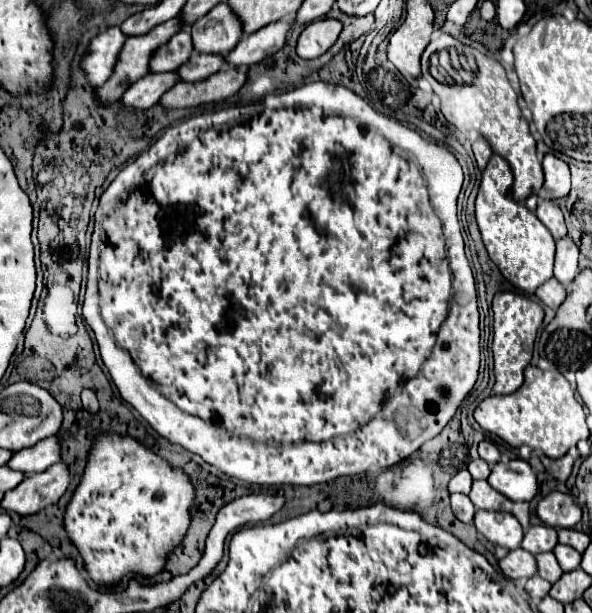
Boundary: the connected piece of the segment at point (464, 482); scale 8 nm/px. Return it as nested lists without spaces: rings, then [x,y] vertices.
[[[459,470],[451,482],[449,482],[449,492],[461,492],[461,494],[469,494],[473,484],[473,478],[469,474],[469,470]]]

